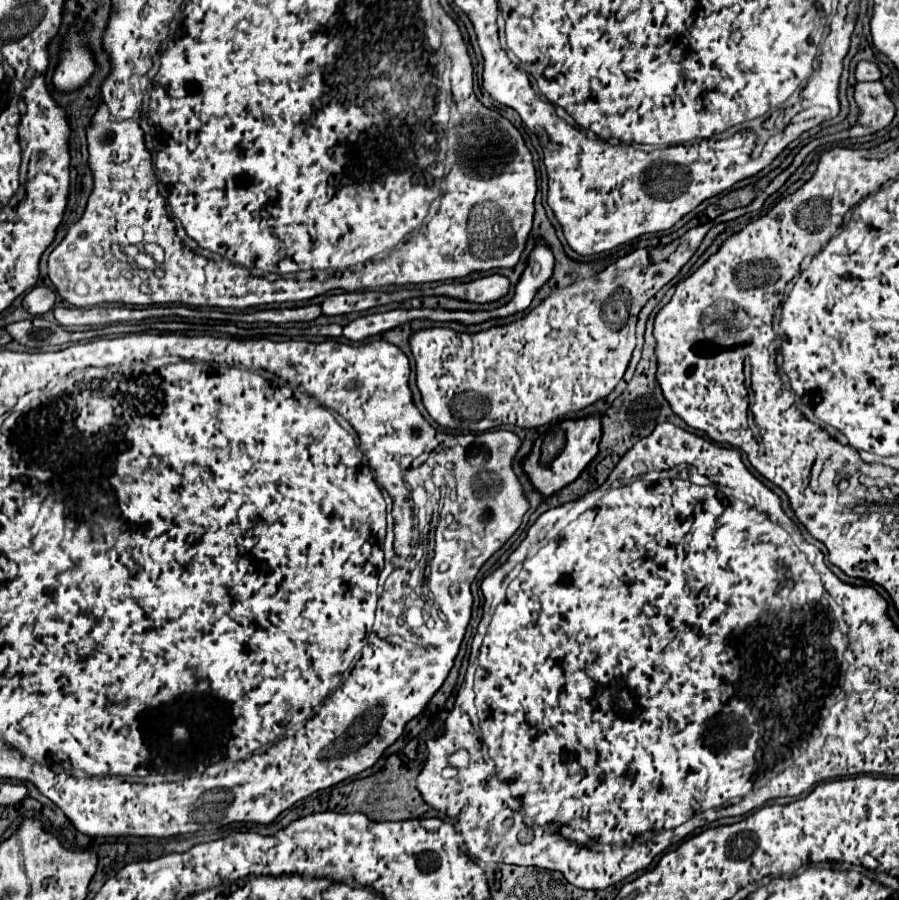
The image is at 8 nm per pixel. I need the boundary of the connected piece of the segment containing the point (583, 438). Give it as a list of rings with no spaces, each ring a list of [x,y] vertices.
[[[589,414],[585,418],[567,418],[561,422],[561,428],[565,430],[567,434],[567,444],[565,448],[561,450],[561,454],[549,462],[549,464],[541,464],[539,462],[539,454],[533,446],[533,452],[529,454],[529,458],[523,462],[523,468],[525,472],[529,474],[533,486],[543,494],[543,496],[551,496],[555,492],[559,492],[561,488],[565,488],[567,484],[571,484],[573,480],[577,480],[577,476],[583,472],[583,468],[597,456],[599,452],[599,440],[601,440],[601,414]]]

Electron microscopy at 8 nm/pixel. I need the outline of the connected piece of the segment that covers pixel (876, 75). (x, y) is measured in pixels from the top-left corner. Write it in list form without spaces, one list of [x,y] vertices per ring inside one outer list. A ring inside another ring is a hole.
[[[859,62],[857,64],[857,70],[855,70],[855,76],[859,82],[863,80],[881,80],[881,70],[875,62]]]

